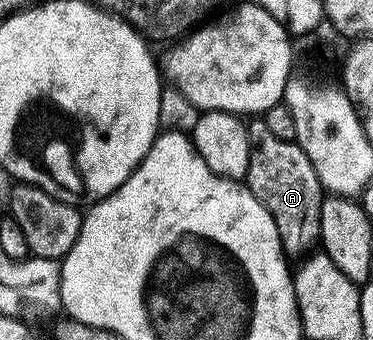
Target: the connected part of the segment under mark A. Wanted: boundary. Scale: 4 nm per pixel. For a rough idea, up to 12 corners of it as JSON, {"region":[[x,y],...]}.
{"region":[[245,130],[243,181],[293,255],[321,235],[323,186],[296,141]]}

